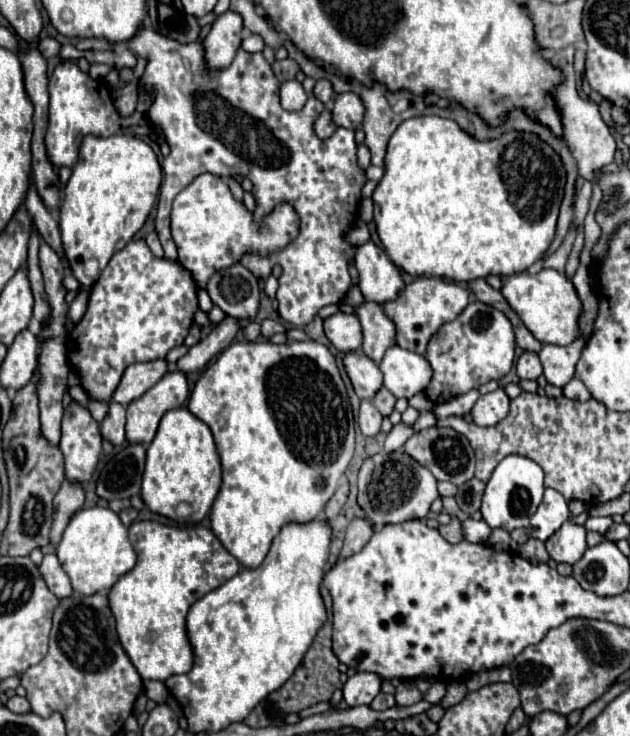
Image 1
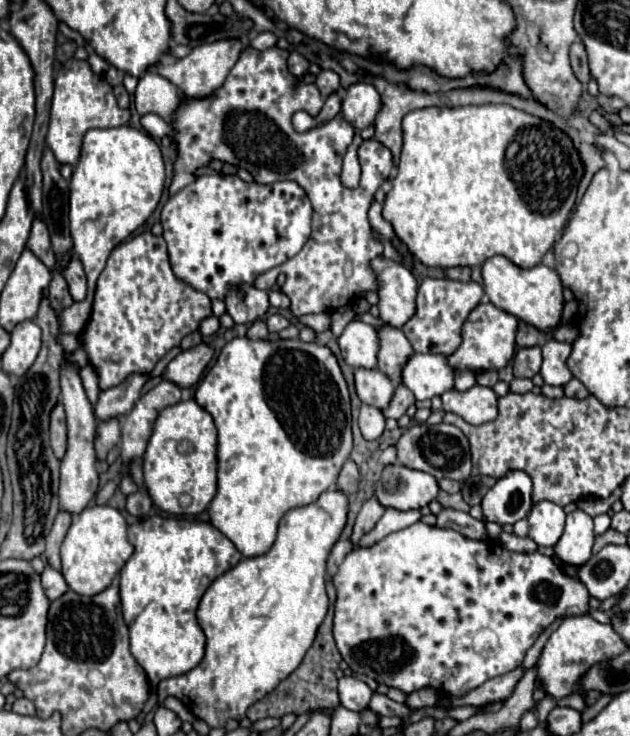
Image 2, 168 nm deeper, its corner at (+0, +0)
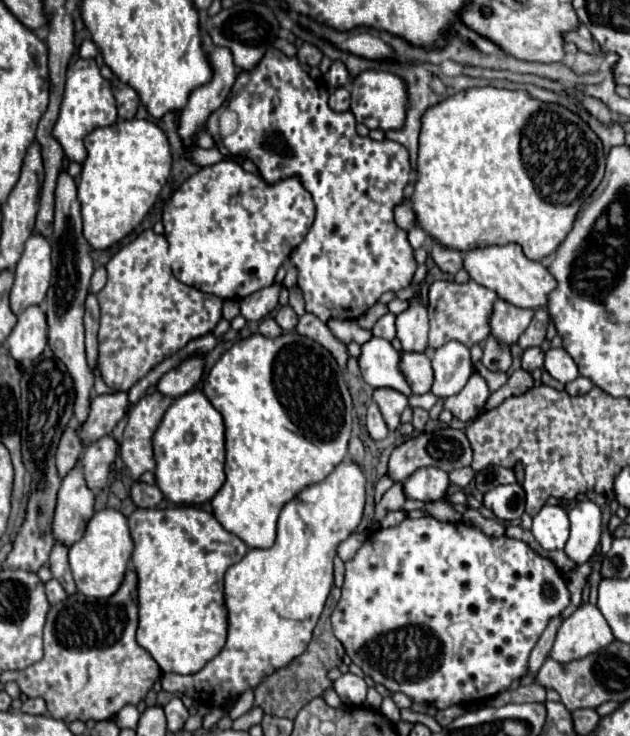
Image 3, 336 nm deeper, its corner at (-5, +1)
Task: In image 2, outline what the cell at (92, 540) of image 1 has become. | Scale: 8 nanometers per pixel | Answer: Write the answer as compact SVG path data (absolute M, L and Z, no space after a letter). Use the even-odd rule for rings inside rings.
M107 504L91 506L85 508L77 518L73 518L73 524L61 544L61 572L73 592L81 596L95 596L113 582L131 554L133 546L127 540L127 522L121 512Z

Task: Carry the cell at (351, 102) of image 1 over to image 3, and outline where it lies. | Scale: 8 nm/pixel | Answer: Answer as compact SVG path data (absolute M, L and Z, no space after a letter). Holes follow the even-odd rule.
M362 71L352 81L352 107L358 123L364 123L368 129L400 129L406 115L406 85L400 77L384 71Z

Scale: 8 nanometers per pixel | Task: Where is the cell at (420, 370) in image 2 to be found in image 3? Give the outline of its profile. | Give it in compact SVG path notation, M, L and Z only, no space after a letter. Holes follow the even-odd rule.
M448 341L432 355L434 383L432 393L436 397L456 395L474 373L470 367L470 351L458 341Z

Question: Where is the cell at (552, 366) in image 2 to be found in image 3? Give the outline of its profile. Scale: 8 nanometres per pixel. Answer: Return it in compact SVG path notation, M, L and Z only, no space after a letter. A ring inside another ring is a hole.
M560 347L560 349L550 349L546 353L546 359L544 359L544 369L560 383L570 383L578 377L578 367L576 363L572 361L572 357Z

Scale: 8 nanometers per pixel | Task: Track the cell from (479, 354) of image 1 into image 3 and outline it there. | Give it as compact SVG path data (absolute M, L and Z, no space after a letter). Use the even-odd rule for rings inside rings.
M498 299L494 303L492 315L490 315L490 337L494 337L496 341L500 341L502 345L510 347L518 341L518 337L526 331L526 327L530 325L534 311L532 309L520 309L510 305L508 301Z

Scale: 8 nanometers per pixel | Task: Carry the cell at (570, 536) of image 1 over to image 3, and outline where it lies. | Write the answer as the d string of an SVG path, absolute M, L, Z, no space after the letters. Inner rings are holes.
M584 501L576 503L576 507L568 511L568 517L570 517L570 539L566 541L564 551L574 563L582 565L594 555L600 543L602 511L596 503Z

